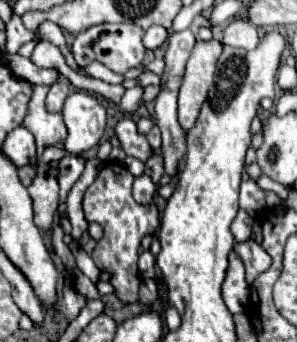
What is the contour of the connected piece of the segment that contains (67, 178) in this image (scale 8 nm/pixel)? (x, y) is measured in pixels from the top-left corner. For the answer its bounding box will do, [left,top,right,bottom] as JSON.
[57,154,85,204]

